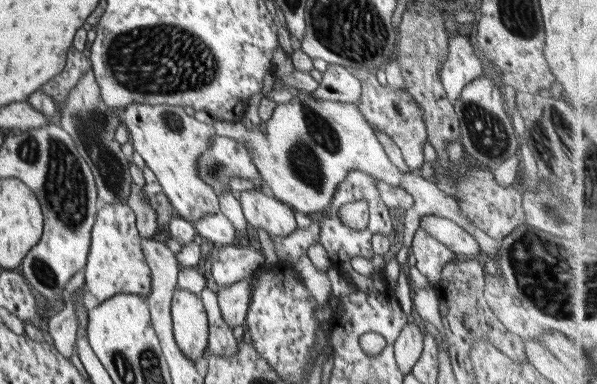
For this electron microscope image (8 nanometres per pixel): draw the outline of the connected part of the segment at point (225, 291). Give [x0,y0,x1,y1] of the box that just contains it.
[218,276,251,326]

